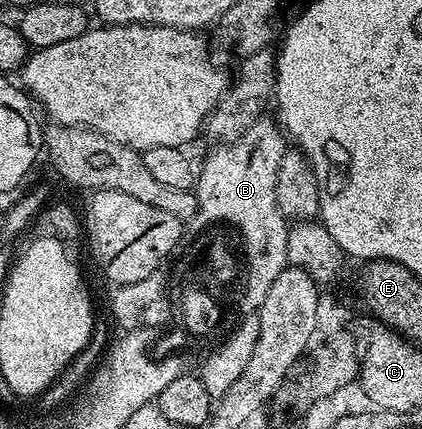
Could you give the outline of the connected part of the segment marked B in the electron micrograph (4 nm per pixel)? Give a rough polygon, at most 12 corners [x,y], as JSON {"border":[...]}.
{"border":[[274,118],[209,152],[193,188],[209,219],[267,239],[271,287],[289,266]]}

